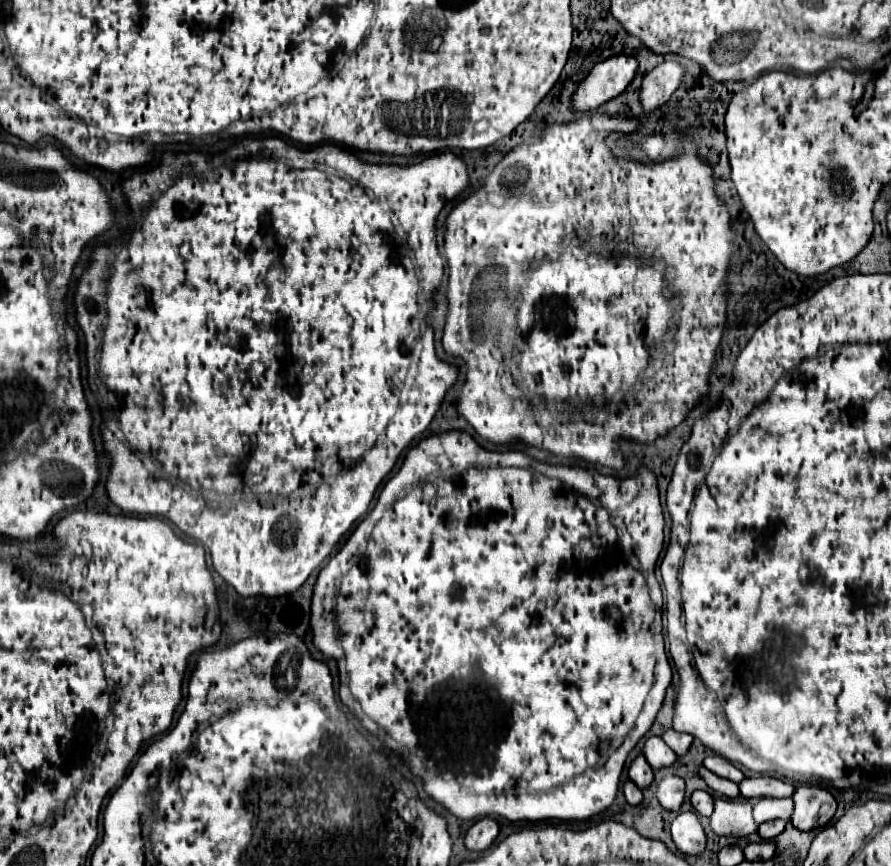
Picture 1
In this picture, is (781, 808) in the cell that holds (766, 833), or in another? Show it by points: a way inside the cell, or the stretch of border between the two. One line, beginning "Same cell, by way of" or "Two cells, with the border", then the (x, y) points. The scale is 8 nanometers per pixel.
Two cells, with the border (757, 826), (762, 825), (762, 823), (773, 821), (774, 819), (783, 819), (787, 822)

